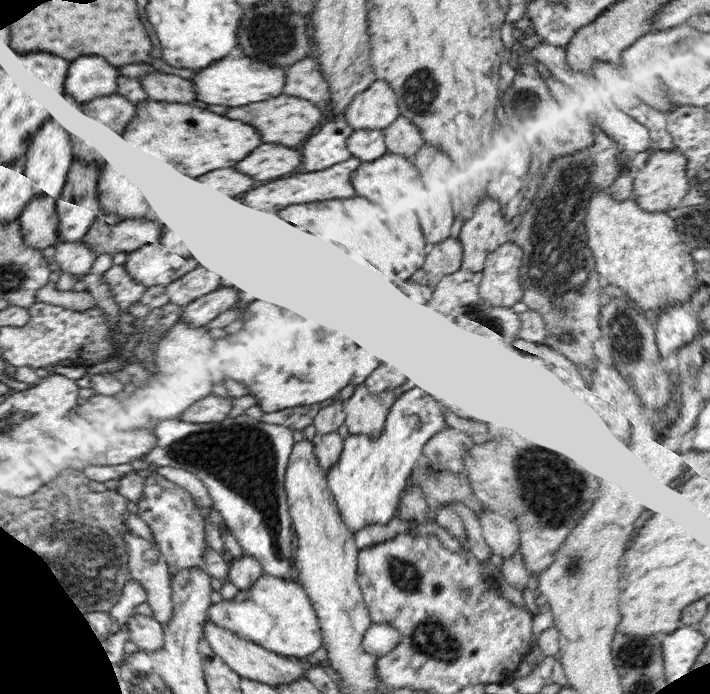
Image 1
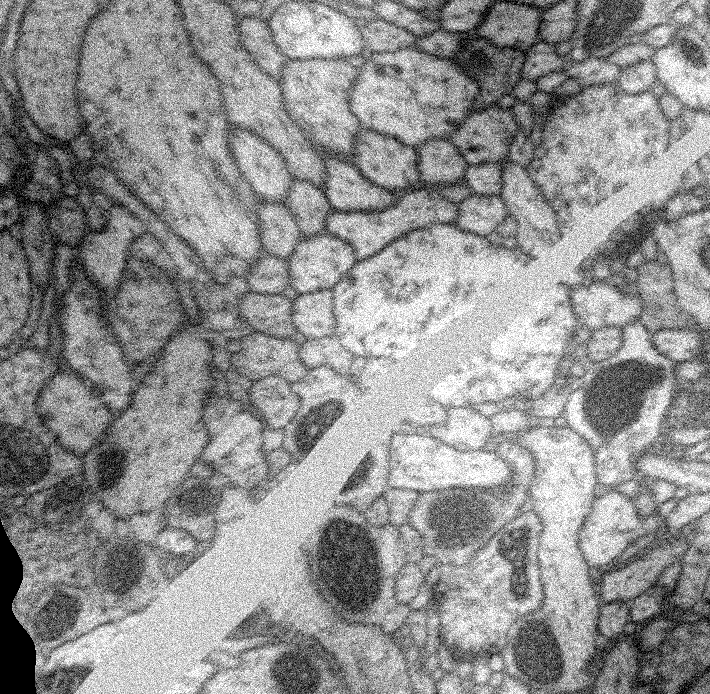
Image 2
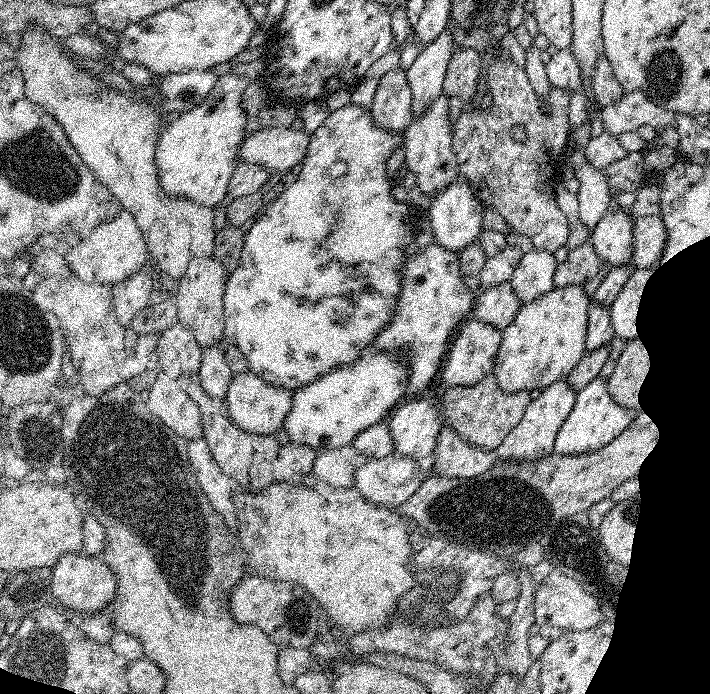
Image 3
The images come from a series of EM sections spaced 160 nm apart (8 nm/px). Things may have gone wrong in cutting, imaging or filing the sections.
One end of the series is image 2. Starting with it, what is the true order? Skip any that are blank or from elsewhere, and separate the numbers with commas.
2, 1, 3

